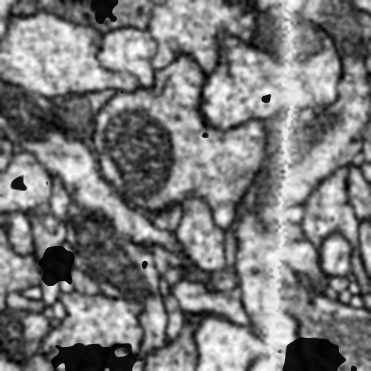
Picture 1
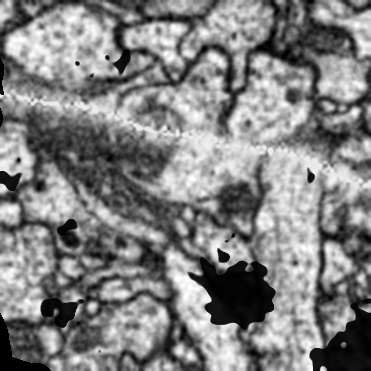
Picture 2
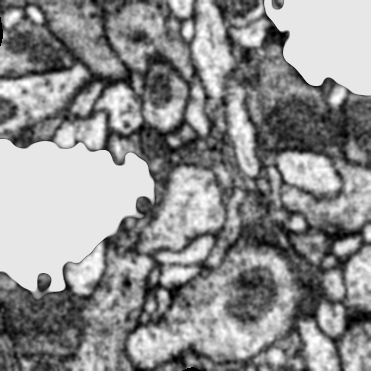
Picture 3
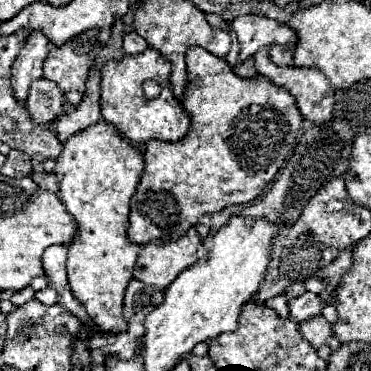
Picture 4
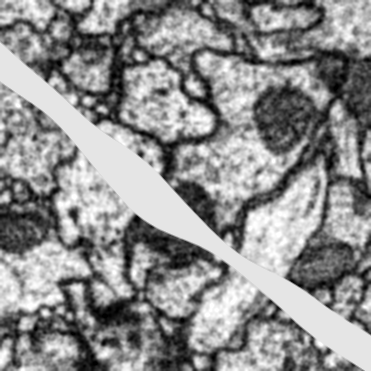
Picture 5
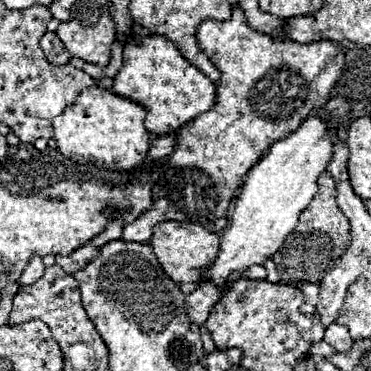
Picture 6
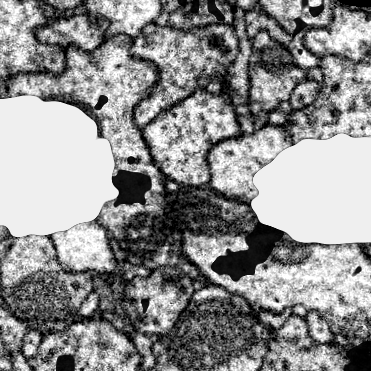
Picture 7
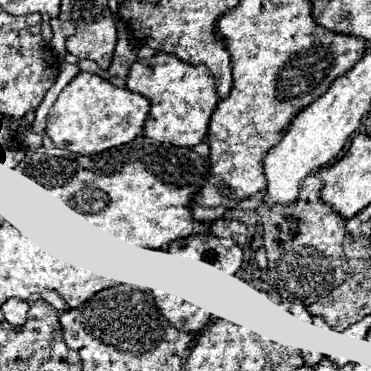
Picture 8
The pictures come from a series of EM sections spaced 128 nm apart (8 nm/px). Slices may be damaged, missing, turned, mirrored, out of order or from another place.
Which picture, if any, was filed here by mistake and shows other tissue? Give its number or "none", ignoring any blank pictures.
3

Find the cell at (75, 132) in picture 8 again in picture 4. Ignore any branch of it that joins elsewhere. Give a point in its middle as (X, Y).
(99, 172)

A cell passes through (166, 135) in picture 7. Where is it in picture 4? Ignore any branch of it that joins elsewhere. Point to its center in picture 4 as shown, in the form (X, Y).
(123, 104)

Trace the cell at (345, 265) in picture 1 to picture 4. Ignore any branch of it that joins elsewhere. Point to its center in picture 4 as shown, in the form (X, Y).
(54, 260)

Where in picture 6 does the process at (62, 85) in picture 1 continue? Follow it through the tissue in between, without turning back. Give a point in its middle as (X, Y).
(366, 2)

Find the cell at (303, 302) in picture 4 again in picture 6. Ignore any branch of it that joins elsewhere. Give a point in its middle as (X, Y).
(367, 258)

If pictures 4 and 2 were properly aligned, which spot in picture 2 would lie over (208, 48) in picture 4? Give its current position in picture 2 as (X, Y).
(200, 45)

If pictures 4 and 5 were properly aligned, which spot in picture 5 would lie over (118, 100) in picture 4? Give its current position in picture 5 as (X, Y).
(131, 104)

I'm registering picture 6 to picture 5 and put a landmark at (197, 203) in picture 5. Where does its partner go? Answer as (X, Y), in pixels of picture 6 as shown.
(182, 183)

